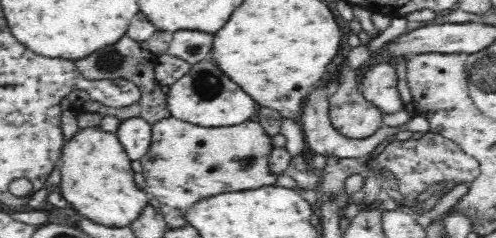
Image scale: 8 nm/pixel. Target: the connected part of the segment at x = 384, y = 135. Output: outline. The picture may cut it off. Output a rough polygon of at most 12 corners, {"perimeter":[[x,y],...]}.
{"perimeter":[[318,85],[302,106],[301,136],[313,153],[332,158],[370,154],[400,132],[427,132],[422,116],[347,138],[328,116],[332,90]]}

